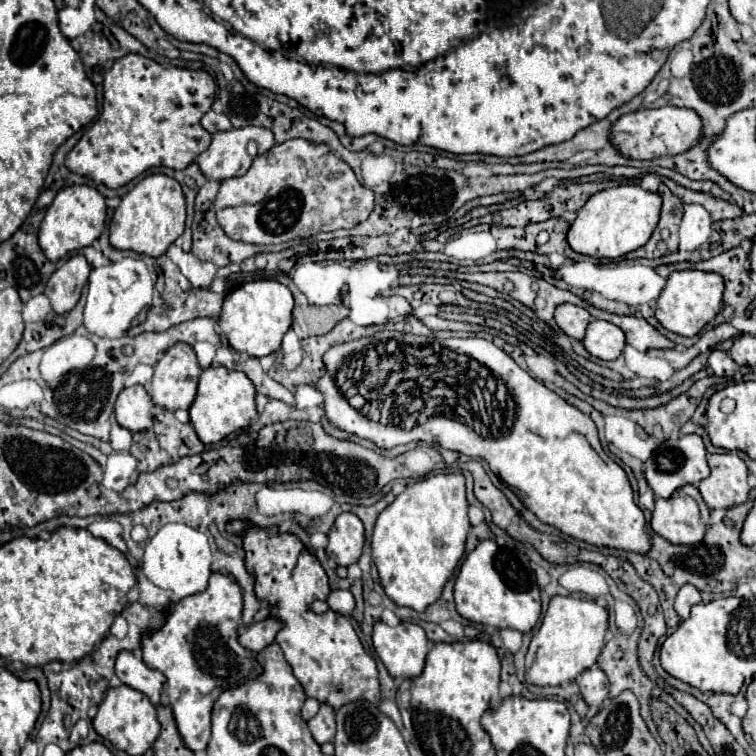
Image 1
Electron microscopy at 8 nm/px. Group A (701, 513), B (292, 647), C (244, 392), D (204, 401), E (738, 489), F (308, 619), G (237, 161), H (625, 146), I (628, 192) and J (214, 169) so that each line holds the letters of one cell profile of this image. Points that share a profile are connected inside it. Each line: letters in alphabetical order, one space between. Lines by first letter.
A
B F
C D
E
G J
H
I

